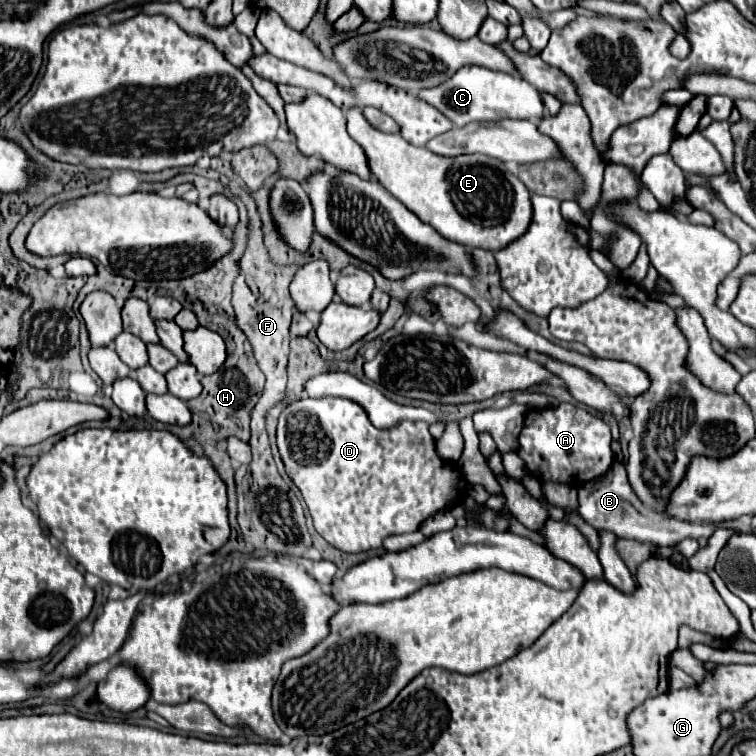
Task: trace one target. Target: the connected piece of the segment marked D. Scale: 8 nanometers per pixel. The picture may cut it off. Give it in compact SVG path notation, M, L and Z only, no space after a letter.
M318 397L290 403L278 419L278 451L286 473L310 509L316 531L346 553L378 549L390 535L418 531L424 519L440 509L454 507L464 497L466 483L458 467L438 457L426 423L406 421L394 427L394 431L378 431L366 419L366 411L348 399Z

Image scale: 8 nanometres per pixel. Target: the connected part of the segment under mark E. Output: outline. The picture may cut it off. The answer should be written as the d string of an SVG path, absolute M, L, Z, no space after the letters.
M350 107L346 119L348 133L364 149L372 175L446 239L498 251L526 233L532 221L530 193L500 159L488 155L442 157L426 147L414 147L402 135L388 135L372 127L360 107Z

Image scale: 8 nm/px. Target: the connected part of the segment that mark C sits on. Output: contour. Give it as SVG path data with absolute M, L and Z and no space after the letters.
M460 69L446 83L424 89L418 99L436 107L454 125L464 127L470 121L498 121L498 119L534 119L536 123L544 117L540 93L530 87L520 75L496 73L490 69Z

